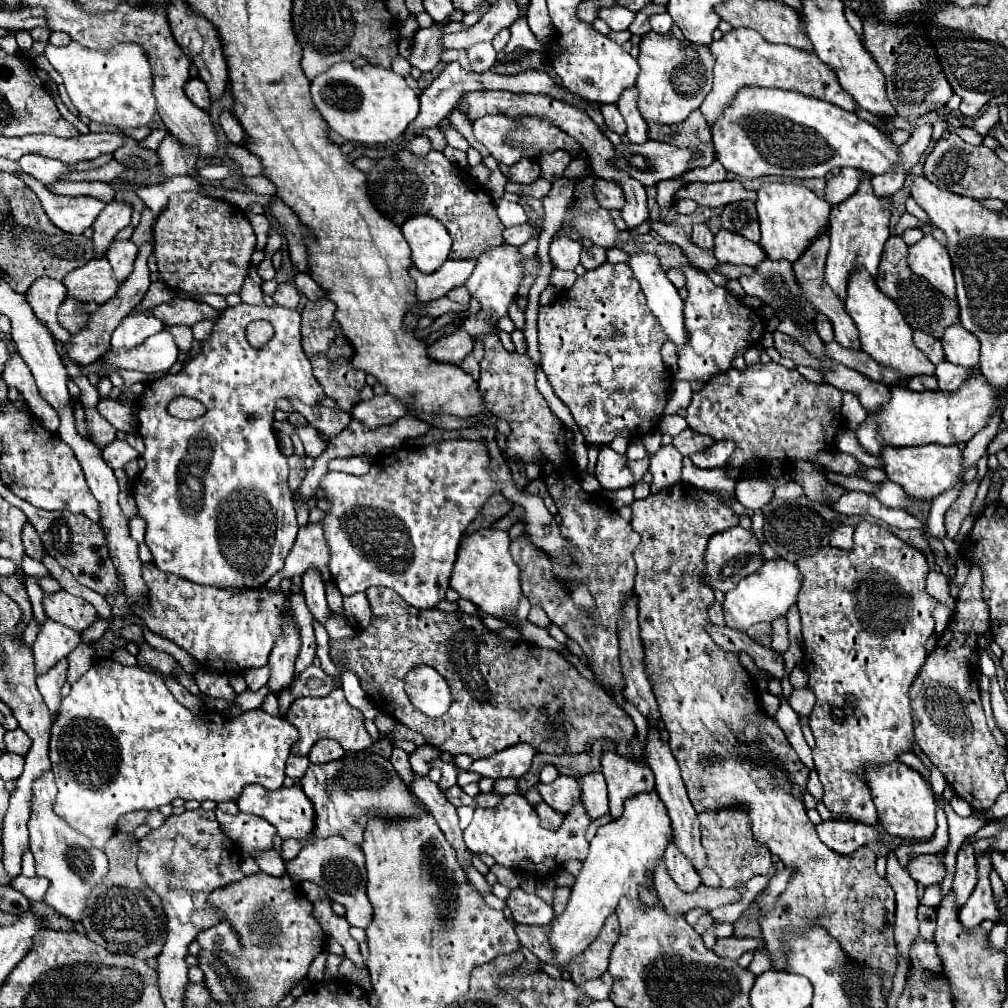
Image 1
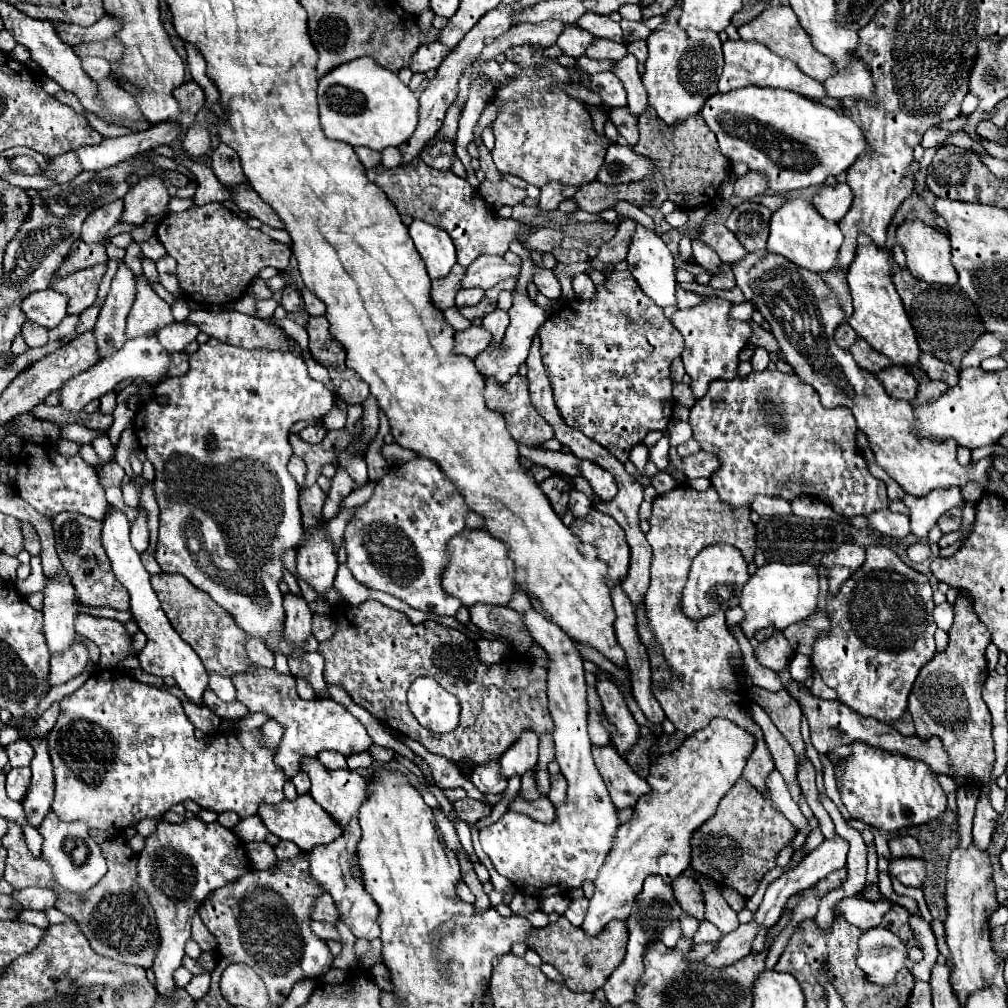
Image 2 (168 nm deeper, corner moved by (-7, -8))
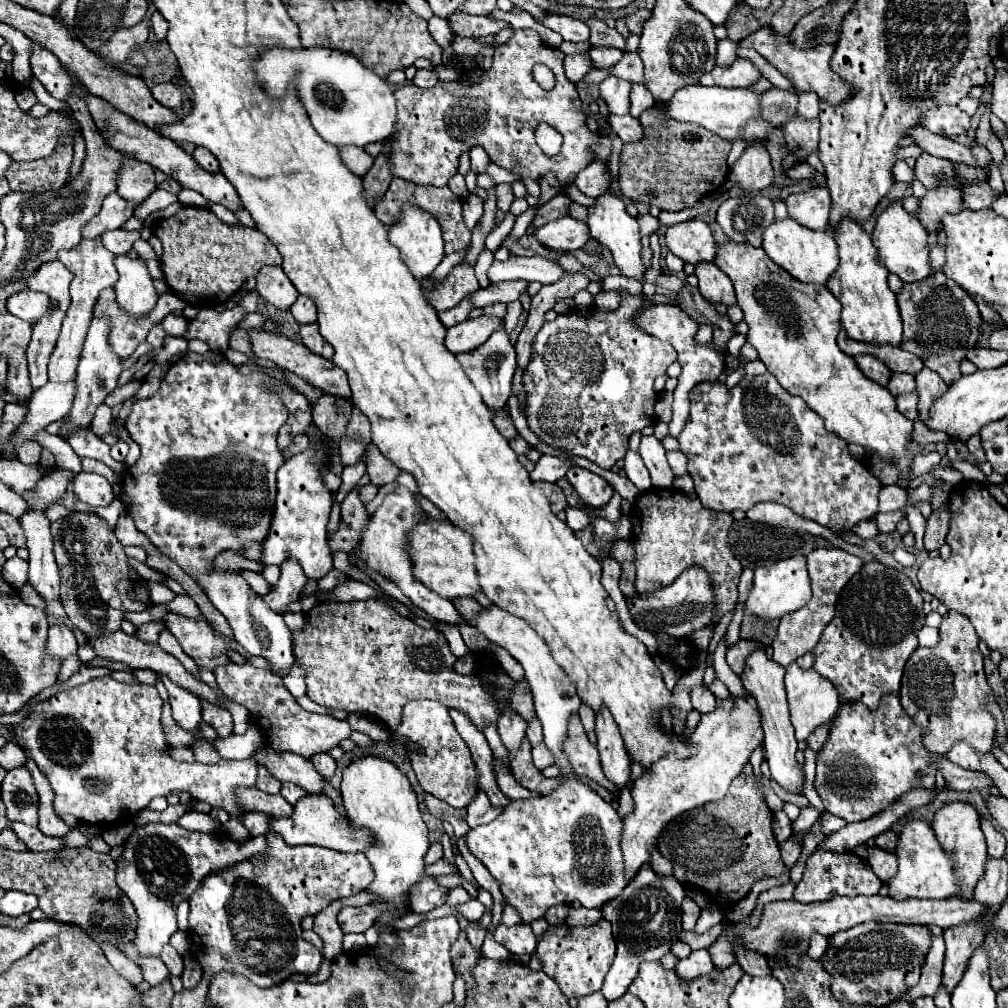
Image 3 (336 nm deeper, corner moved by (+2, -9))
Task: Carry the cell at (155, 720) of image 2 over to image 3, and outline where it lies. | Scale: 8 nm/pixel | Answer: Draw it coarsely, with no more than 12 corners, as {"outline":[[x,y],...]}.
{"outline":[[110,676],[12,724],[56,814],[114,824],[156,796],[242,814],[254,760],[174,762],[154,686]]}

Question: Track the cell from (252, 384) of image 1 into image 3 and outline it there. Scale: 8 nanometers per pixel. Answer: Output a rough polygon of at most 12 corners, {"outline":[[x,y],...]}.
{"outline":[[188,352],[126,430],[120,500],[276,676],[292,634],[216,554],[272,522],[268,374]]}

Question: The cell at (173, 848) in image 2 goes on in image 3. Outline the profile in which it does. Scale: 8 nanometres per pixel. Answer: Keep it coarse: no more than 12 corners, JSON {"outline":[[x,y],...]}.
{"outline":[[136,826],[116,884],[136,908],[134,944],[160,956],[176,906],[264,836]]}

